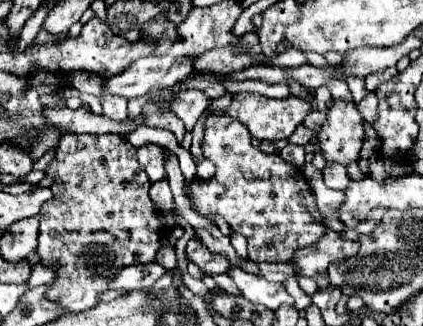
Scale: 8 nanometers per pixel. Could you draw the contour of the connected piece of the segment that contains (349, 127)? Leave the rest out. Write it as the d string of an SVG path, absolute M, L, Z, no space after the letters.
M334 99L326 113L326 123L318 131L320 147L326 161L348 165L358 161L364 143L364 117L354 101Z

